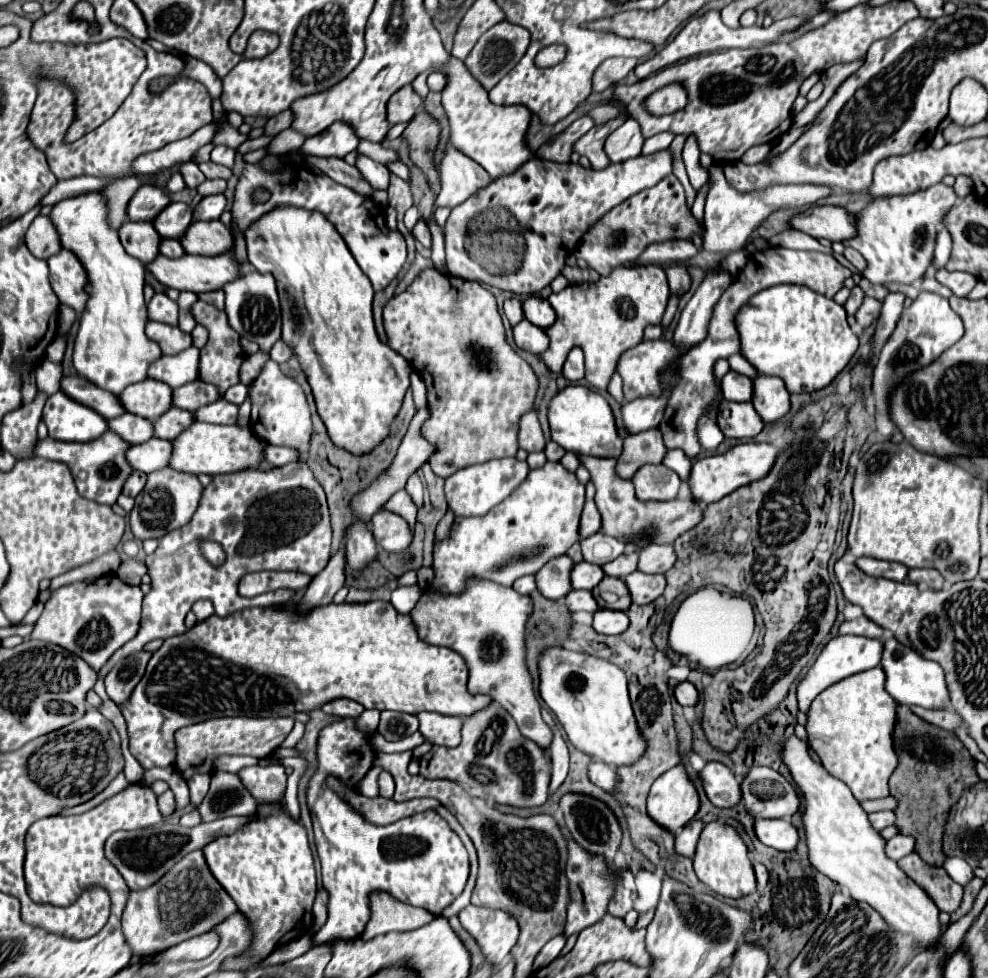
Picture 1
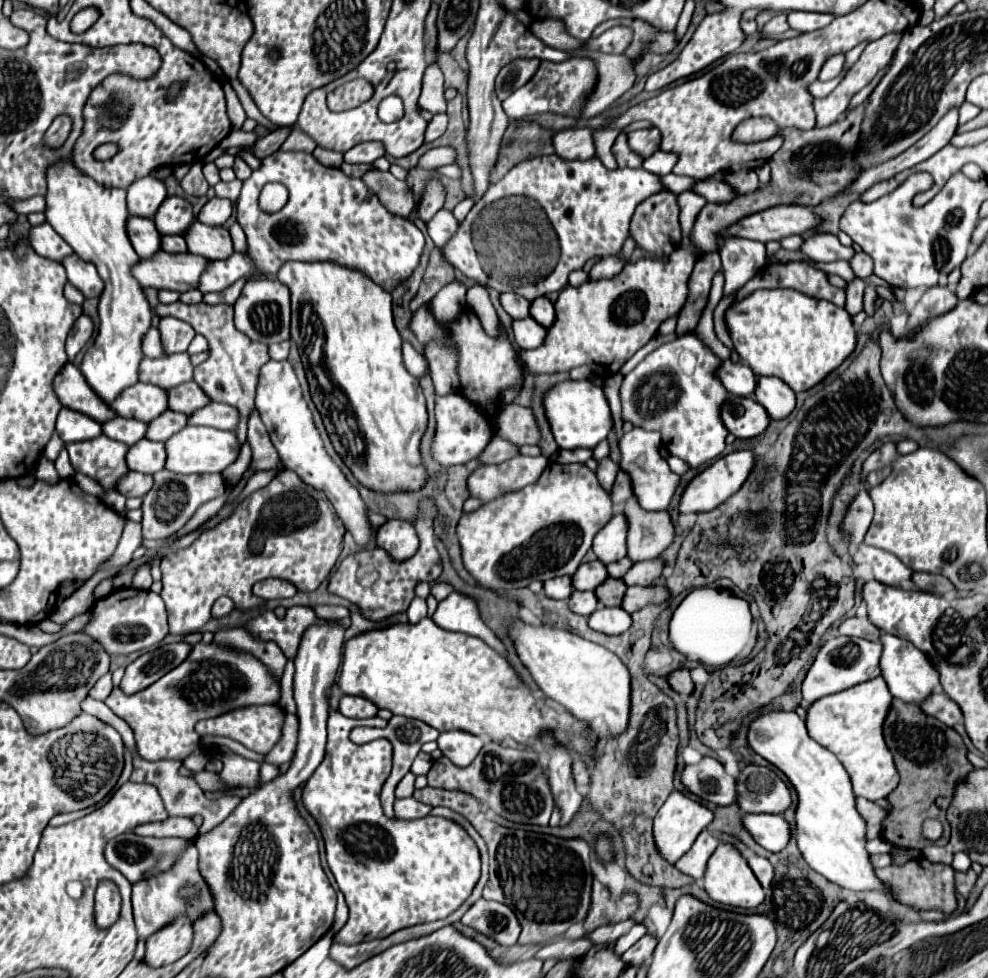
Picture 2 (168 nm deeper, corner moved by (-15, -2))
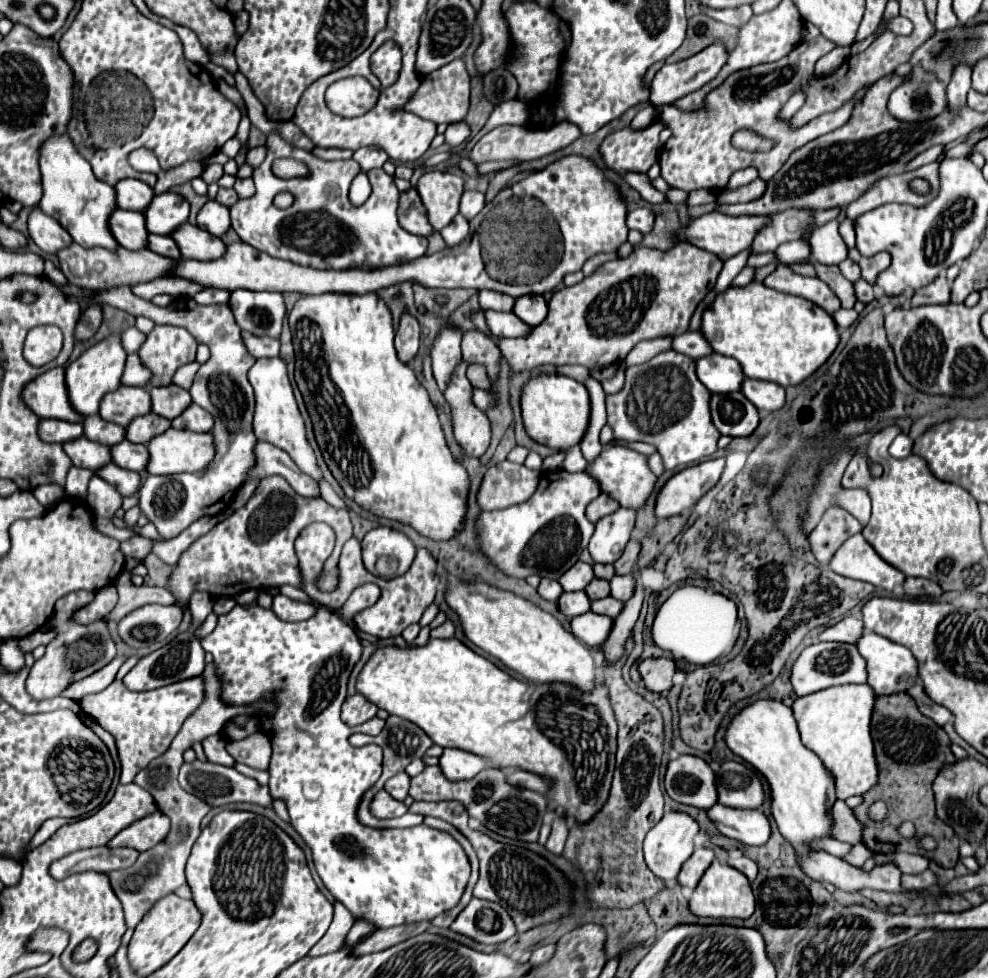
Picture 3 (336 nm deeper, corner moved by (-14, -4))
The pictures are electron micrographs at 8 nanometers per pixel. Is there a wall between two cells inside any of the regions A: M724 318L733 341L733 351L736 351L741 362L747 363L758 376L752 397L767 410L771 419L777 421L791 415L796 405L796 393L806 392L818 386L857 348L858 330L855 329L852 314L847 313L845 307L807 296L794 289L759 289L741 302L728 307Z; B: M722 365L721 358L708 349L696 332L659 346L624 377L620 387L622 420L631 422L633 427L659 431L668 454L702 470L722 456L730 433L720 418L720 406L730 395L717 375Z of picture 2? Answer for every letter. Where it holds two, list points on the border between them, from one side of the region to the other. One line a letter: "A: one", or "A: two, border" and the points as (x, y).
A: two, border (758, 377), (760, 375), (780, 377), (795, 393)
B: one

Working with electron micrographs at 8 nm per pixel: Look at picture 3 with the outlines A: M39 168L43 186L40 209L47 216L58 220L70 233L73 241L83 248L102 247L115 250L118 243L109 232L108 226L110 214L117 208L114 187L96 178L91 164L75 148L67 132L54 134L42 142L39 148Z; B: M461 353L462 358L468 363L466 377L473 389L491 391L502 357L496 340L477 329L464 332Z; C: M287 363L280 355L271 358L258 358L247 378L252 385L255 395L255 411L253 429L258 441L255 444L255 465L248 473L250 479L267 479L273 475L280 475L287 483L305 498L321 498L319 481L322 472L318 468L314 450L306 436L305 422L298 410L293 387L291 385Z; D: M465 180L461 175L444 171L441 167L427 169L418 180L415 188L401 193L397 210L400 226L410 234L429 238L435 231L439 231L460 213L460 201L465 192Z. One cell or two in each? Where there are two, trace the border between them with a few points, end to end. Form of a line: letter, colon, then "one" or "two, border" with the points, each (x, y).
A: one
B: two, border (468, 364), (473, 362), (481, 363), (486, 368), (486, 375), (492, 381)
C: two, border (259, 441), (272, 443), (279, 447), (307, 475), (318, 483)
D: two, border (414, 189), (417, 191), (421, 203), (426, 210), (430, 225), (435, 230)

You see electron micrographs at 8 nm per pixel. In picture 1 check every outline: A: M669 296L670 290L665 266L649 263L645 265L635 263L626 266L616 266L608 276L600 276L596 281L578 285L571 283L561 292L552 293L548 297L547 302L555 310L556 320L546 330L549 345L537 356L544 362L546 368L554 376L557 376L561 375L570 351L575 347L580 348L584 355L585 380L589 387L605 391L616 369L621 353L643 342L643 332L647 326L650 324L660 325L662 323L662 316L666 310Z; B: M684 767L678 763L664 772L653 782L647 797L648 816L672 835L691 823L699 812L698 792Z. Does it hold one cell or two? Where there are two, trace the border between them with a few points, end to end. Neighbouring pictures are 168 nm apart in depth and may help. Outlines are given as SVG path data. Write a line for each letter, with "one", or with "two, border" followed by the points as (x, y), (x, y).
A: one
B: one

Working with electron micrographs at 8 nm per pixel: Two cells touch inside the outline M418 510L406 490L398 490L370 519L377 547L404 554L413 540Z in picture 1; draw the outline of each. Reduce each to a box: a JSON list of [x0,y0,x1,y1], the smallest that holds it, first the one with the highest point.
[[381,489,418,532],[370,510,413,554]]

